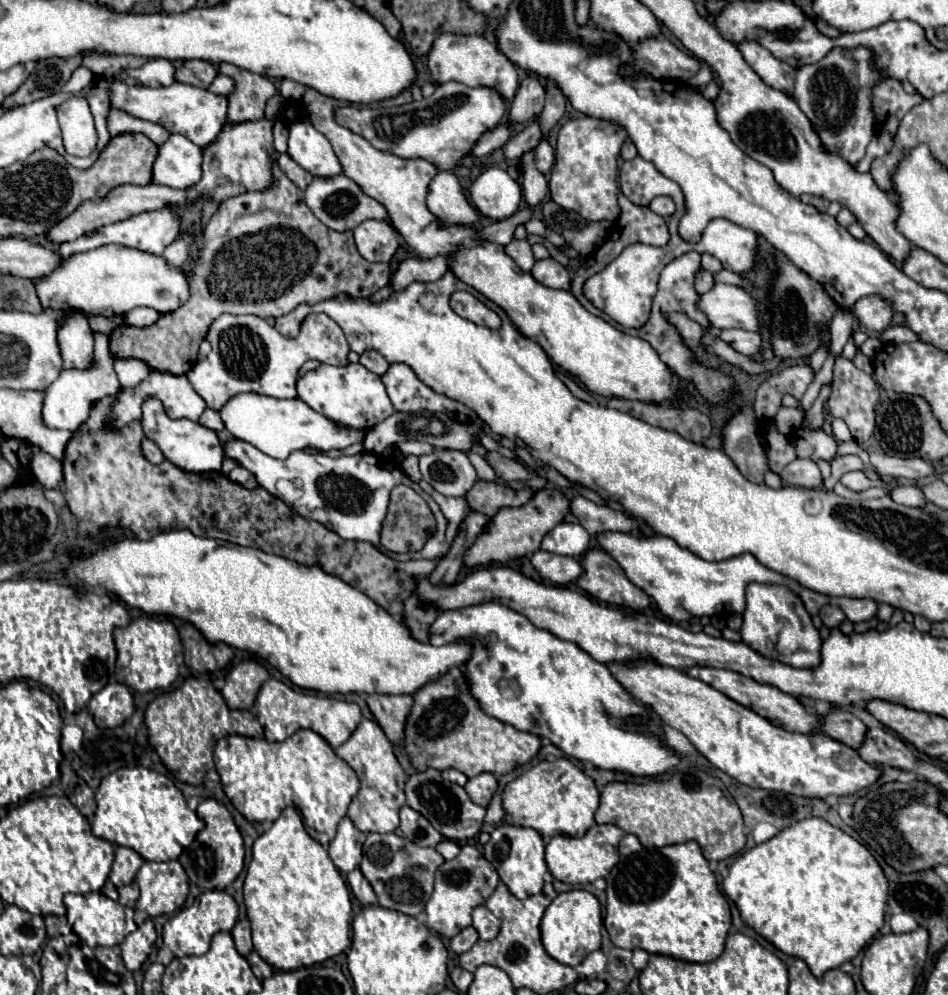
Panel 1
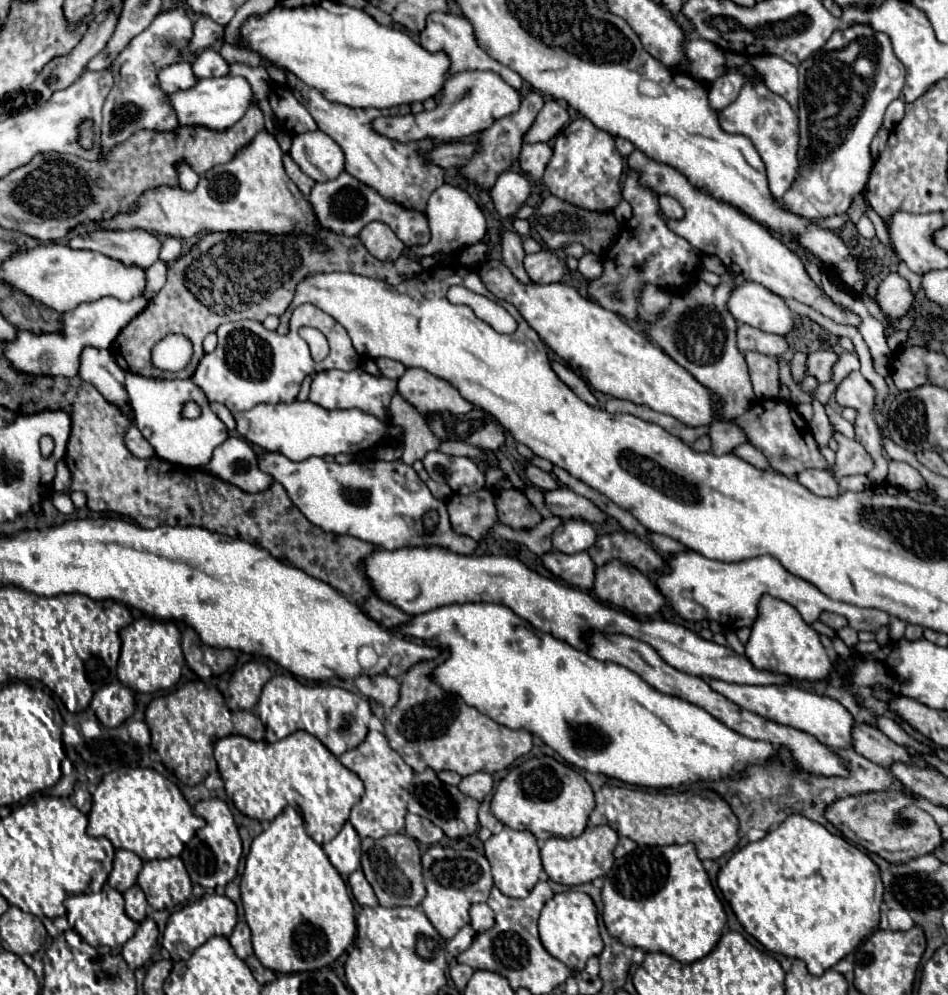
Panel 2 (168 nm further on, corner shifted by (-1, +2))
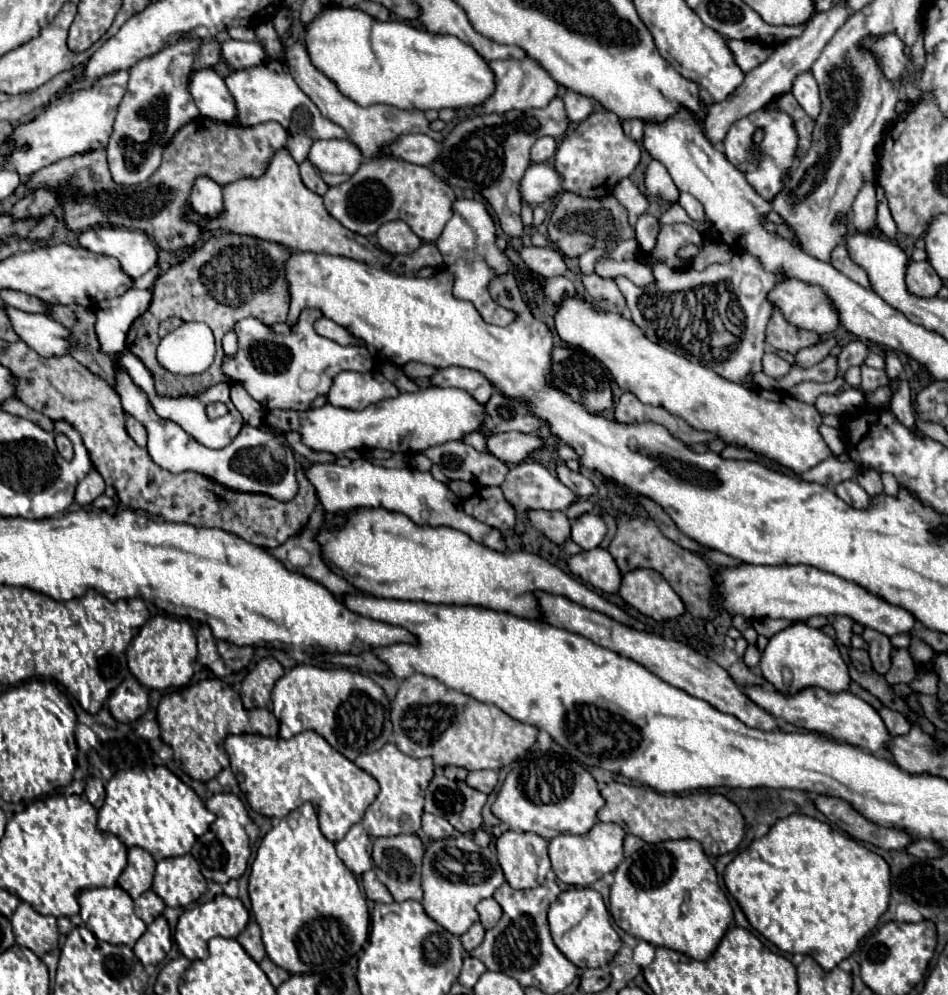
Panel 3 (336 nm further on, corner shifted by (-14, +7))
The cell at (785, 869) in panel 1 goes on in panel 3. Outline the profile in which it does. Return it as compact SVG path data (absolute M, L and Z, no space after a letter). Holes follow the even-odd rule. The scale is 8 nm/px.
M802 813L776 821L764 837L752 841L750 847L726 867L724 883L760 935L772 941L780 951L814 957L824 971L834 969L842 959L854 953L860 939L870 933L886 913L890 901L888 863L856 839Z

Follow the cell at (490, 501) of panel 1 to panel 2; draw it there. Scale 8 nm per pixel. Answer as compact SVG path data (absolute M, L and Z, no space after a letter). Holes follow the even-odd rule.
M501 490L495 496L495 504L501 524L507 524L513 530L531 530L543 520L543 516L519 490Z

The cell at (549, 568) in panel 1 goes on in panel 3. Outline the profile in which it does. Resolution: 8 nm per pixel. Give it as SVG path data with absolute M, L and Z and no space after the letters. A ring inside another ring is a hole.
M602 547L572 555L568 559L568 567L572 575L580 577L584 583L602 593L616 593L622 581L622 573L616 567L612 555Z

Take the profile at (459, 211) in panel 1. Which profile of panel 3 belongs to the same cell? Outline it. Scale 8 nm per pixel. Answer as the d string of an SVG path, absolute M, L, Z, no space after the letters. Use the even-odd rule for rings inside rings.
M456 199L452 205L452 219L448 221L448 225L444 227L442 235L438 237L436 245L444 257L444 263L448 265L448 269L454 273L456 281L454 281L454 295L458 299L466 299L472 301L474 307L480 311L480 315L484 317L484 321L494 323L494 325L510 325L516 319L516 313L498 305L496 301L492 301L490 293L488 293L488 281L504 271L512 271L512 263L508 261L508 257L504 255L504 251L500 251L494 243L496 239L496 227L494 227L494 219L490 217L490 213L486 211L484 203L474 201L474 199Z

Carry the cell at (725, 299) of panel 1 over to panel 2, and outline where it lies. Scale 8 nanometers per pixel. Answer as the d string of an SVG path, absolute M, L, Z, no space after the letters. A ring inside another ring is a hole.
M745 282L731 294L729 310L737 322L755 326L771 334L789 334L795 328L795 318L785 300L757 282Z

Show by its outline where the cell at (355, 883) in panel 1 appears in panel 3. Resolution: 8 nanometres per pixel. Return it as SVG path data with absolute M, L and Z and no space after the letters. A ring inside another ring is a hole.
M372 869L362 875L362 885L364 885L364 891L366 891L368 899L380 901L380 903L392 903L394 901L390 891L378 881L378 877L376 877L376 873Z

